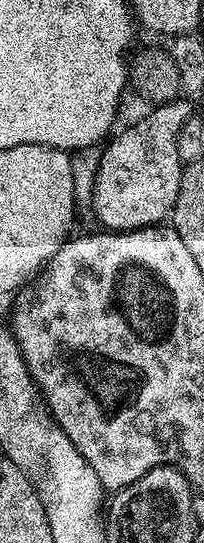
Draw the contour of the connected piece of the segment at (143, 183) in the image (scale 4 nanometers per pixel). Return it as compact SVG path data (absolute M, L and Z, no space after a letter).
M173 103L155 106L143 119L138 119L131 127L124 128L118 136L115 134L101 148L102 157L97 159L94 173L92 204L94 203L95 217L106 226L103 228L107 232L141 231L143 228L161 224L165 220L162 218L165 215L167 218L173 212L184 170L182 158L176 149L176 136L180 130L178 119L182 119L182 107L176 107Z

